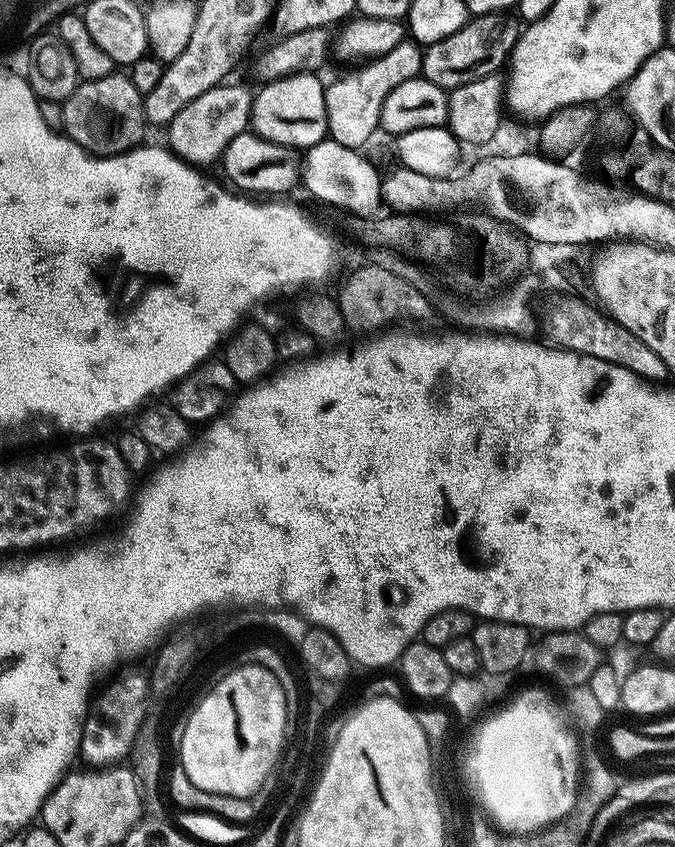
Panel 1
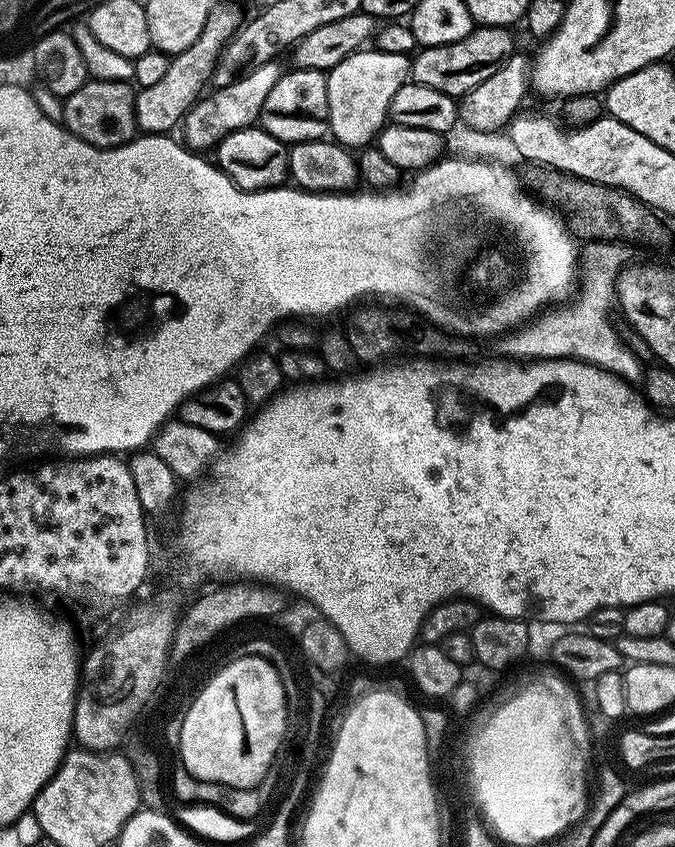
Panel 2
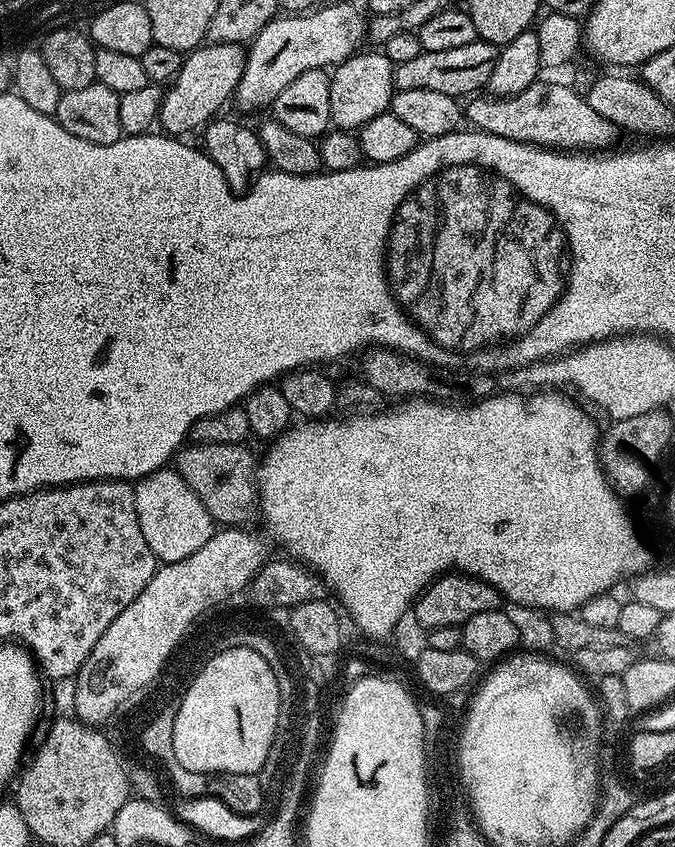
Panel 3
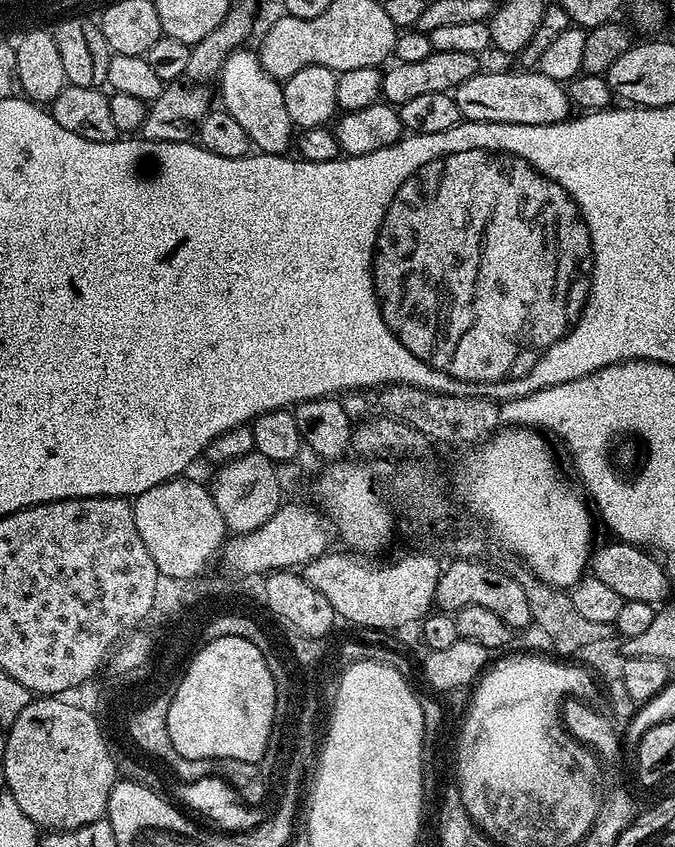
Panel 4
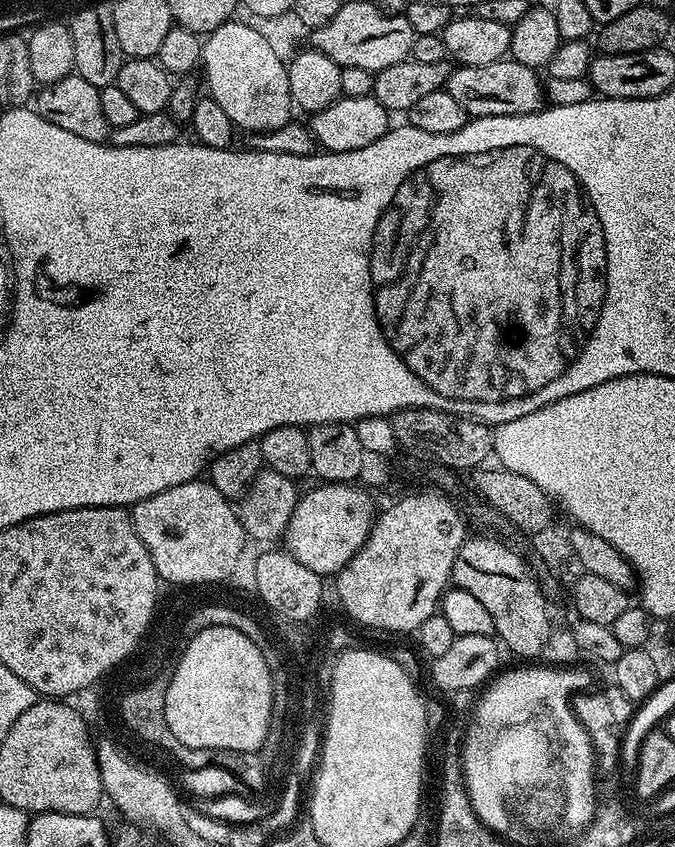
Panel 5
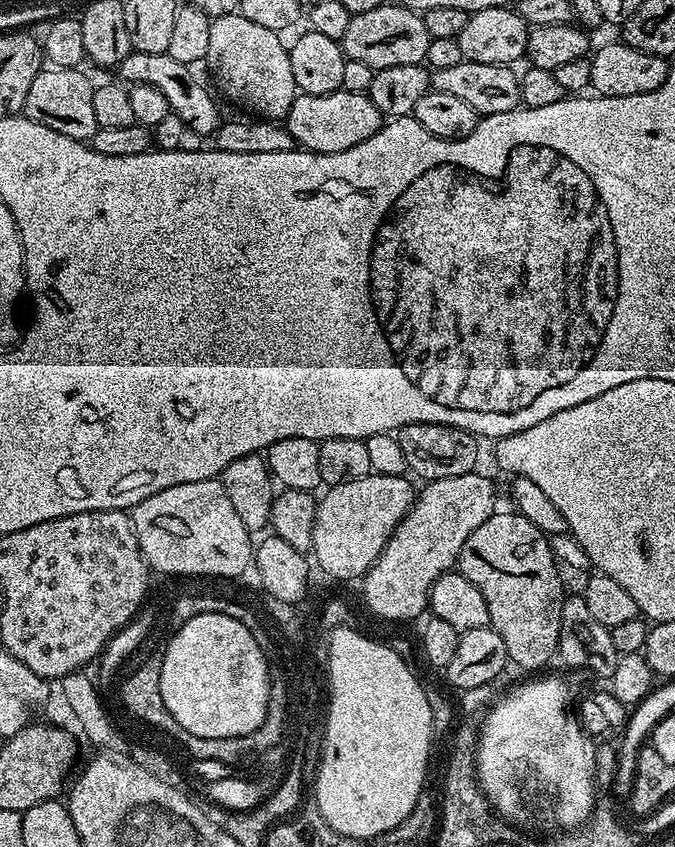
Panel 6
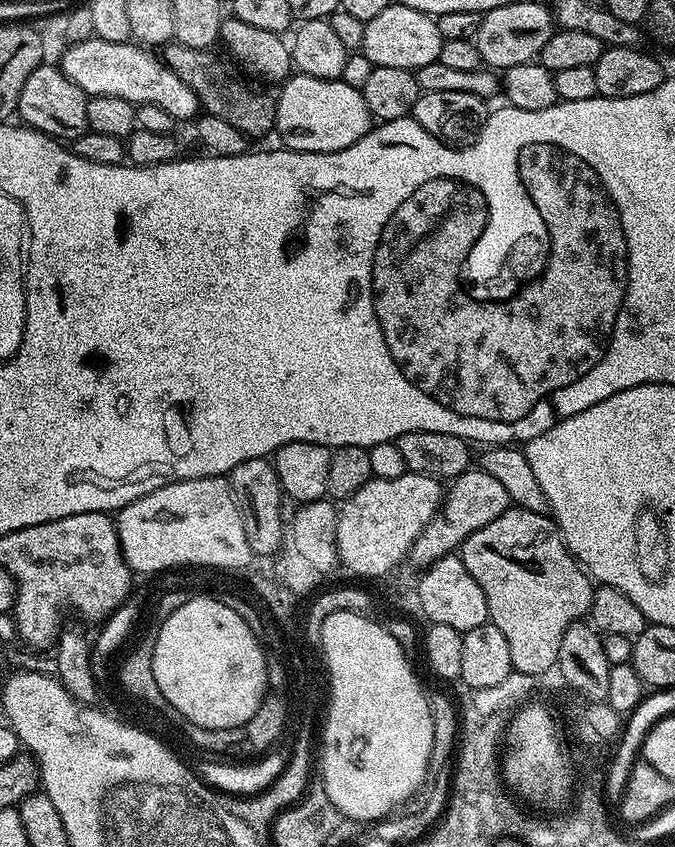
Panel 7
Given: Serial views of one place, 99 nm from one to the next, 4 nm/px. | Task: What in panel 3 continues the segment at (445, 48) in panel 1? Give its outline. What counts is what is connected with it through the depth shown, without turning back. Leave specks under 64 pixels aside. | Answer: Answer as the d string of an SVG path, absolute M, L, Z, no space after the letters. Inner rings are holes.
M477 38L466 46L454 46L454 50L420 51L418 58L395 65L392 83L399 90L439 90L457 98L468 98L479 93L494 74L498 48Z

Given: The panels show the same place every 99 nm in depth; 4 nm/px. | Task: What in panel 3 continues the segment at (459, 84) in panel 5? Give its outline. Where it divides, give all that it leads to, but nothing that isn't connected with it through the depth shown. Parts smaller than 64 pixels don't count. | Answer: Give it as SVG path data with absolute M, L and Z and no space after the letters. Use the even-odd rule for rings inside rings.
M544 78L513 96L473 95L466 104L466 120L481 132L557 150L604 150L611 145L614 133L614 125L602 114L594 114L583 95L567 83L547 84Z

